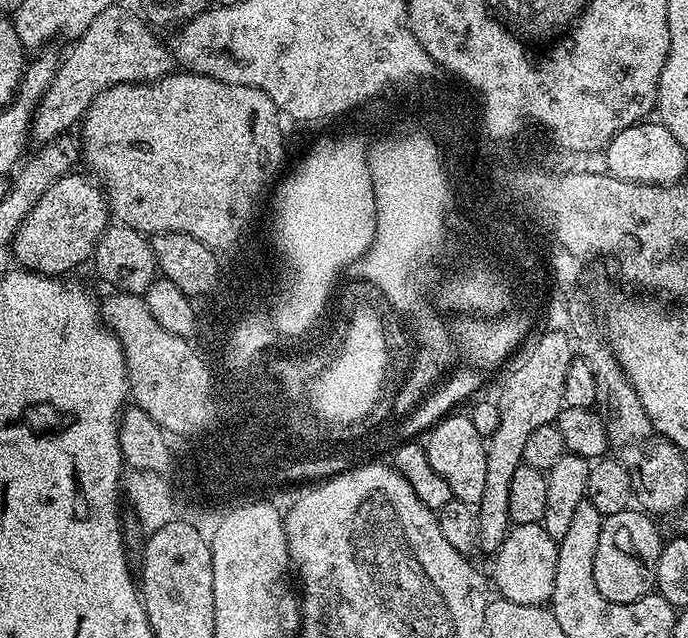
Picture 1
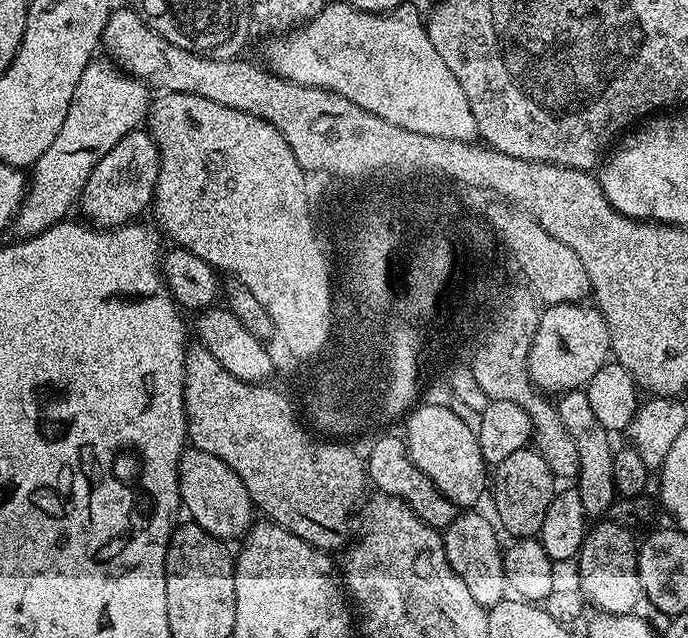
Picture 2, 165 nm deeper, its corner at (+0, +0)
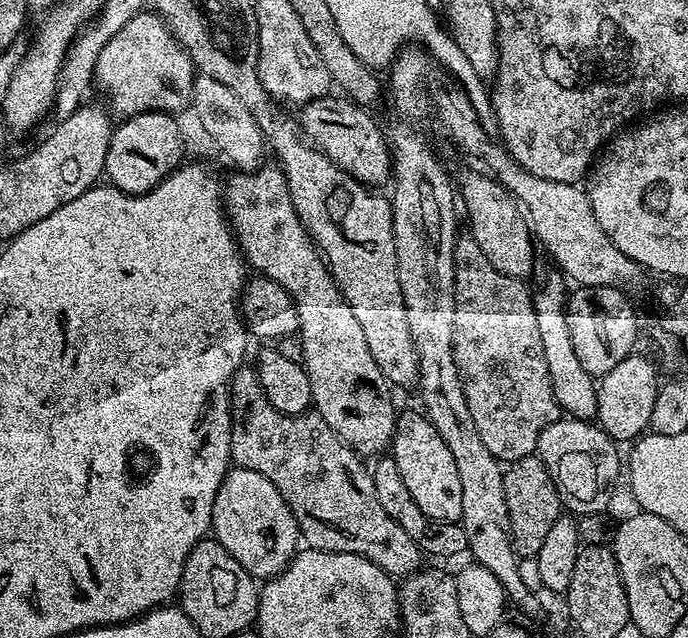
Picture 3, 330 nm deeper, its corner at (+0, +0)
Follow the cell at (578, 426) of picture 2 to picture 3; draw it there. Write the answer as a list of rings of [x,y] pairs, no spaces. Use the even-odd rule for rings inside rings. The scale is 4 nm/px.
[[[559,271],[552,273],[537,286],[536,292],[531,293],[532,309],[538,318],[538,334],[542,334],[542,354],[546,354],[550,386],[554,390],[554,398],[561,413],[567,414],[576,420],[595,421],[598,410],[597,381],[578,362],[578,353],[574,350],[574,342],[570,339],[570,326],[564,313],[566,307],[566,280]]]

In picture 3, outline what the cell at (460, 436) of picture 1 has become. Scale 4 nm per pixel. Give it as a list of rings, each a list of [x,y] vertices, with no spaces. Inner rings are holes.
[[[401,411],[397,415],[390,455],[398,466],[398,474],[402,474],[402,482],[406,482],[406,490],[410,490],[410,498],[418,502],[422,514],[435,520],[459,521],[462,514],[462,482],[458,478],[458,466],[454,466],[454,454],[450,454],[450,446],[442,442],[442,434],[438,434],[438,430],[428,421],[423,411]]]

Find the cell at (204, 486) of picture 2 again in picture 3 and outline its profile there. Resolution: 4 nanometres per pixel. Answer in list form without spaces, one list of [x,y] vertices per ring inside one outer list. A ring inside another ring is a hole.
[[[233,467],[232,472],[228,472],[224,476],[224,481],[220,484],[220,489],[215,489],[214,495],[210,500],[210,532],[217,542],[227,550],[228,553],[234,557],[239,564],[244,567],[250,575],[255,576],[257,581],[267,582],[280,575],[280,571],[292,560],[296,555],[298,549],[302,544],[302,537],[300,534],[300,527],[294,518],[294,514],[290,510],[290,506],[286,502],[286,498],[282,498],[282,494],[278,494],[278,486],[274,486],[274,482],[270,482],[270,478],[266,478],[262,474],[258,474],[254,470],[246,470],[245,468]]]

